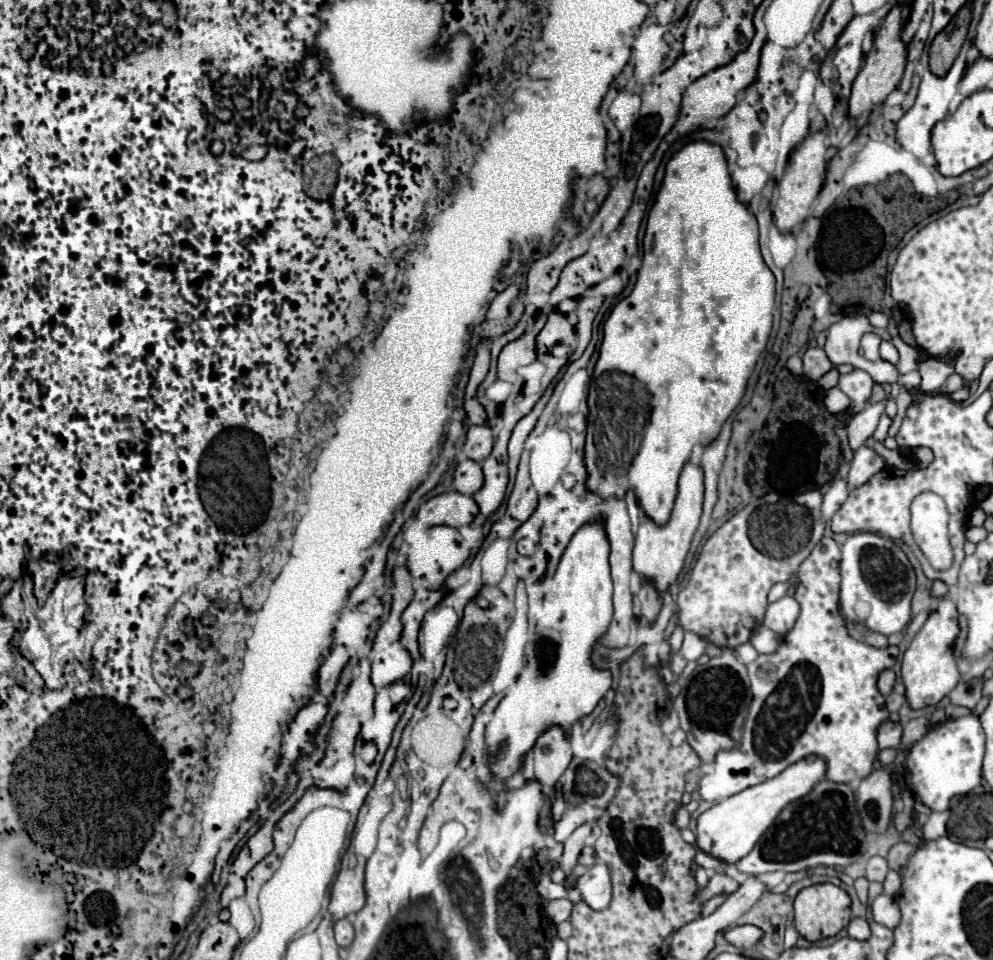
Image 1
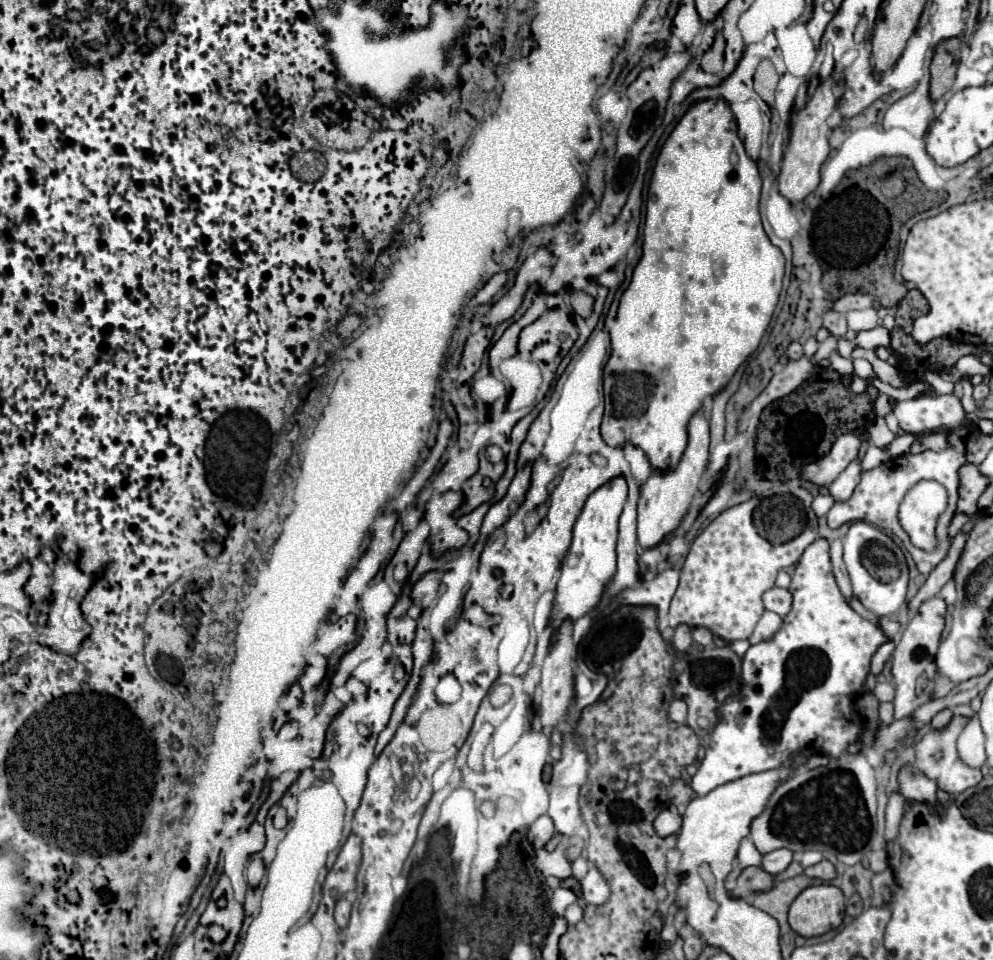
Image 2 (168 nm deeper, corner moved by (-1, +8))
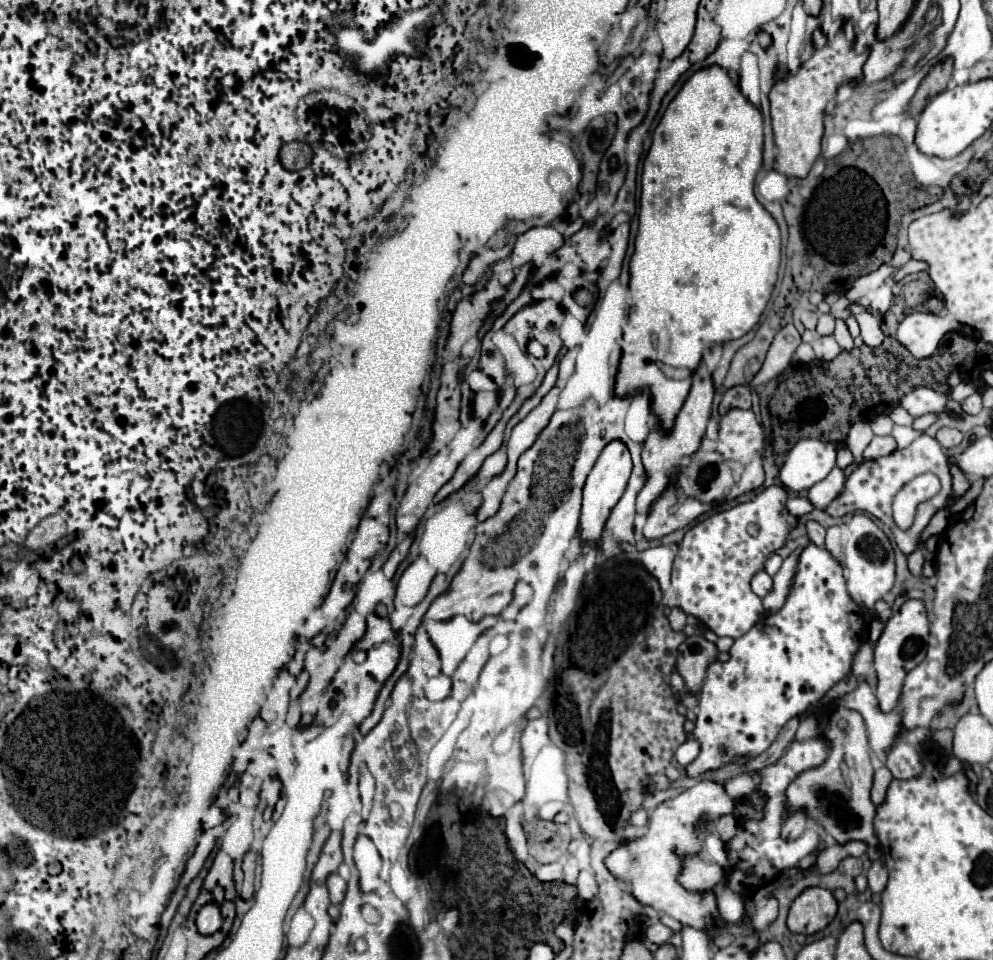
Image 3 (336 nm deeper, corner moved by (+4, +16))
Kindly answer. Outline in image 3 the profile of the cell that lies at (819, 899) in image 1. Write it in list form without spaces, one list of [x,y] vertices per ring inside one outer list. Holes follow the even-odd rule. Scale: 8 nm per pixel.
[[[821,886],[805,888],[791,904],[787,926],[797,934],[815,934],[823,930],[837,914],[837,900],[831,890]]]

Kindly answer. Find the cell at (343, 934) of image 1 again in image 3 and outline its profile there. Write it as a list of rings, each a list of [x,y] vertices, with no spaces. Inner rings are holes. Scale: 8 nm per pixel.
[[[331,874],[327,878],[327,888],[329,888],[329,898],[331,898],[331,904],[339,906],[345,898],[345,890],[347,890],[347,884],[345,880],[339,876],[339,874]]]

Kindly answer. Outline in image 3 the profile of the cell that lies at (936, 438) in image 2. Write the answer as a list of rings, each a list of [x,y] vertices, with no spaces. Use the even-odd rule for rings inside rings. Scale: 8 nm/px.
[[[941,428],[935,438],[937,438],[937,442],[943,448],[955,448],[955,444],[957,444],[957,430],[955,428]]]

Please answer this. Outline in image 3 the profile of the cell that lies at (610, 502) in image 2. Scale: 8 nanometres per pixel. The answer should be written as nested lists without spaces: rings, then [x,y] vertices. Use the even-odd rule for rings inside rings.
[[[615,440],[603,448],[603,452],[597,458],[593,470],[589,472],[585,488],[583,488],[583,508],[581,508],[581,518],[579,518],[579,536],[581,536],[583,544],[595,544],[599,548],[605,522],[625,492],[625,486],[627,486],[627,480],[631,474],[631,466],[633,466],[631,456],[623,442]]]

